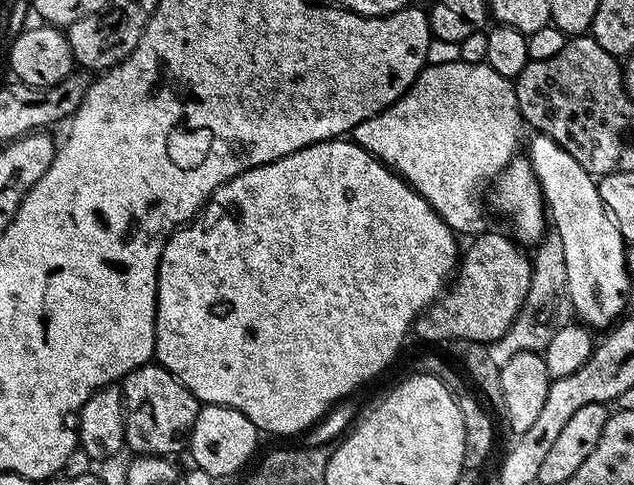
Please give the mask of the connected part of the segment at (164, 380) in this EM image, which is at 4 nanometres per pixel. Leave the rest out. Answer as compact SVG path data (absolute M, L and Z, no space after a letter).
M159 364L139 366L122 380L124 396L124 440L127 449L136 456L173 456L190 442L192 425L201 403Z

